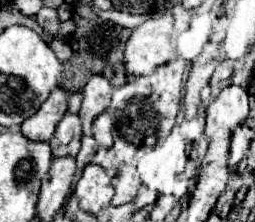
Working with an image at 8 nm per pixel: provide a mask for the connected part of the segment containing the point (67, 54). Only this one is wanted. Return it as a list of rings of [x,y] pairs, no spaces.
[[[56,38],[50,43],[50,46],[61,62],[67,62],[73,56],[69,44],[64,39]]]

